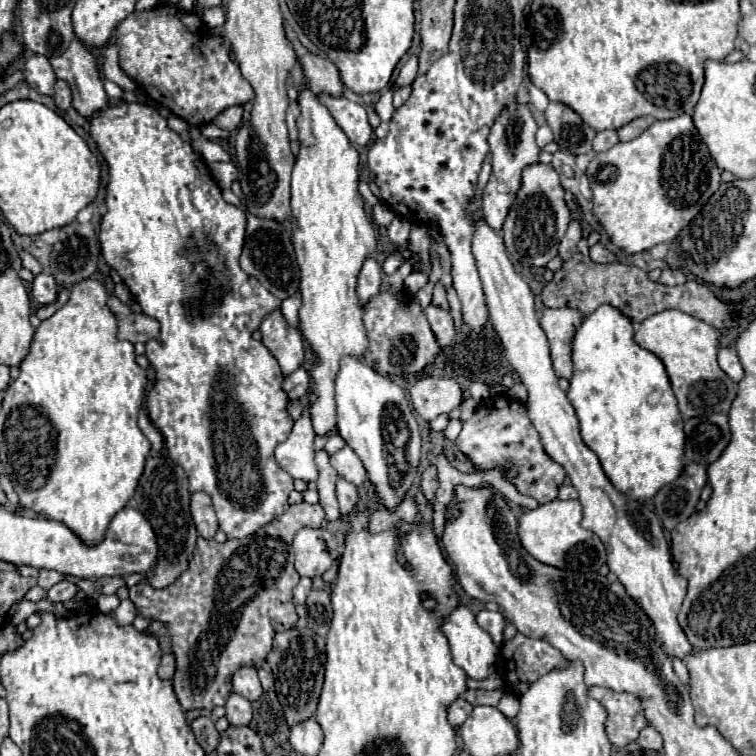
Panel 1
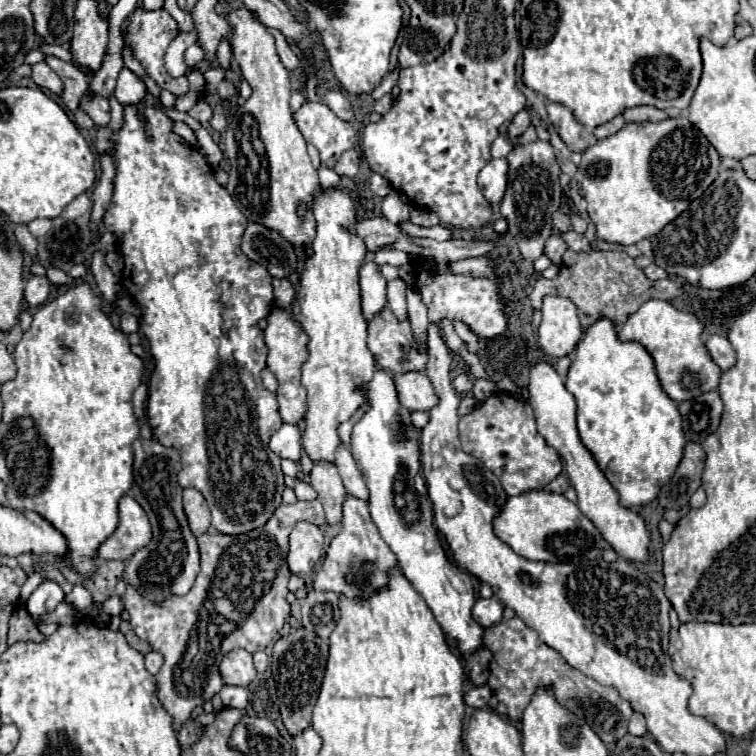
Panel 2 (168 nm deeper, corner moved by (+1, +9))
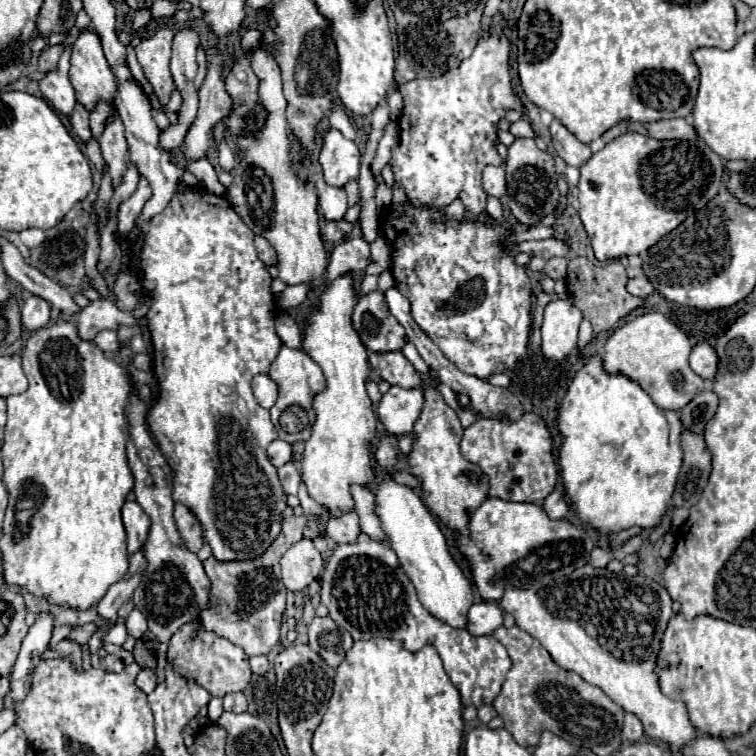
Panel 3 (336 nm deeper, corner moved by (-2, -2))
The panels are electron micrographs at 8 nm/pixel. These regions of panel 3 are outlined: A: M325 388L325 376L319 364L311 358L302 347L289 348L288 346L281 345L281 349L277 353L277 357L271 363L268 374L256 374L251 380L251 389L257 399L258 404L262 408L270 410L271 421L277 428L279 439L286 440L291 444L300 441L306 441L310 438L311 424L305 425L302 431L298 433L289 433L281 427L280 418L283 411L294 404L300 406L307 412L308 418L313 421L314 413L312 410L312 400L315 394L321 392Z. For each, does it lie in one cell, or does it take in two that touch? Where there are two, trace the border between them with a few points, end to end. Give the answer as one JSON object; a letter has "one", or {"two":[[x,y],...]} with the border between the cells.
{"A":{"two":[[267,375],[277,386],[277,397],[270,409]]}}

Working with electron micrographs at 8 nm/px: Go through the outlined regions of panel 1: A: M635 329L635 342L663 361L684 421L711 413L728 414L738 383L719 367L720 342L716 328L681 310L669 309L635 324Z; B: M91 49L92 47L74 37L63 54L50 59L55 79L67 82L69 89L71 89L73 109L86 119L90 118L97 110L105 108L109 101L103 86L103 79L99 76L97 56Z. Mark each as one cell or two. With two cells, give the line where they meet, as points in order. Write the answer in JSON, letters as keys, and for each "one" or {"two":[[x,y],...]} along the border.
{"A":"one","B":"one"}

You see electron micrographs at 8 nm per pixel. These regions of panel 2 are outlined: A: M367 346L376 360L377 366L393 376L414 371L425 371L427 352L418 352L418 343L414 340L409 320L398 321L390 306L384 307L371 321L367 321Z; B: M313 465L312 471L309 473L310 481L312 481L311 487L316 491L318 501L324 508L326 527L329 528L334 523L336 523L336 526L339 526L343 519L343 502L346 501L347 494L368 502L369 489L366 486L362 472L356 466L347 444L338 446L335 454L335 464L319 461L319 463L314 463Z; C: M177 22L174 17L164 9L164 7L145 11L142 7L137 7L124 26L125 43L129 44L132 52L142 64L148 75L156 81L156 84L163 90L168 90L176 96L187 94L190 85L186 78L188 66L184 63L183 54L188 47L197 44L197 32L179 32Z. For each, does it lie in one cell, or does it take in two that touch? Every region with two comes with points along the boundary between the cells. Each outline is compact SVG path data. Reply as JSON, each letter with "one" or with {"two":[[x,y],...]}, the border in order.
{"A":"one","B":{"two":[[335,464],[341,479],[347,493]]},"C":{"two":[[179,32],[163,52],[163,66],[173,77],[184,76]]}}

